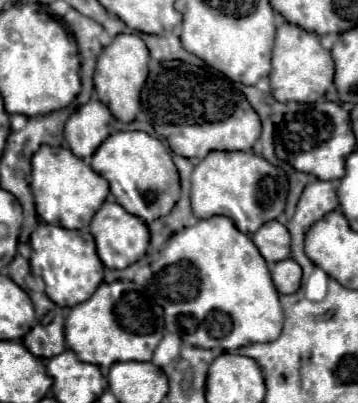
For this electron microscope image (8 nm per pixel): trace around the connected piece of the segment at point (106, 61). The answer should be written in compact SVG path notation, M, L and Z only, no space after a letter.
M119 34L115 40L103 48L101 56L97 58L95 70L95 92L103 104L111 110L111 114L121 122L133 122L139 108L141 108L141 88L147 80L147 62L149 50L137 34Z

